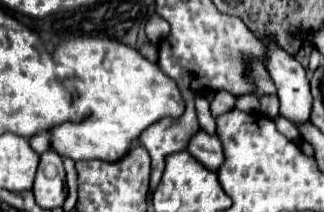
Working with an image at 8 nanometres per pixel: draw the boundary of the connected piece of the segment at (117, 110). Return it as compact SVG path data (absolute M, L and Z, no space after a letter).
M76 37L58 45L56 51L48 52L76 83L78 93L86 99L90 109L90 117L86 121L62 123L50 131L52 149L62 157L70 157L74 161L100 159L114 163L126 157L132 143L140 139L150 123L164 117L178 119L186 109L176 81L162 73L158 63L148 61L130 45L102 37Z

